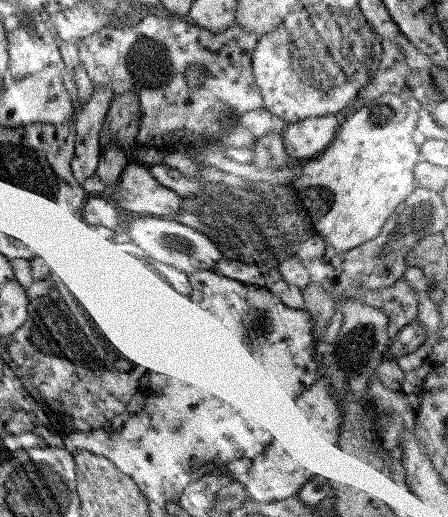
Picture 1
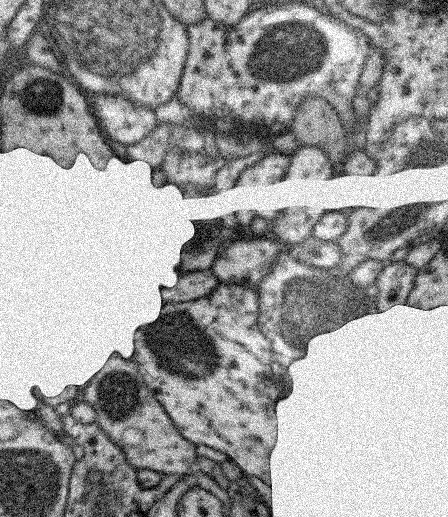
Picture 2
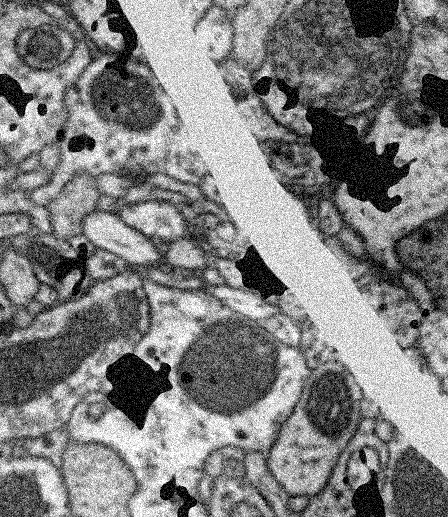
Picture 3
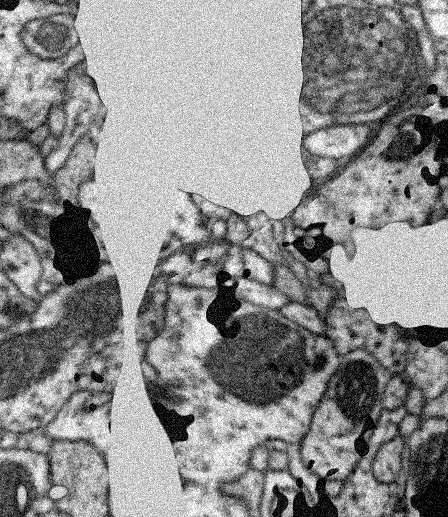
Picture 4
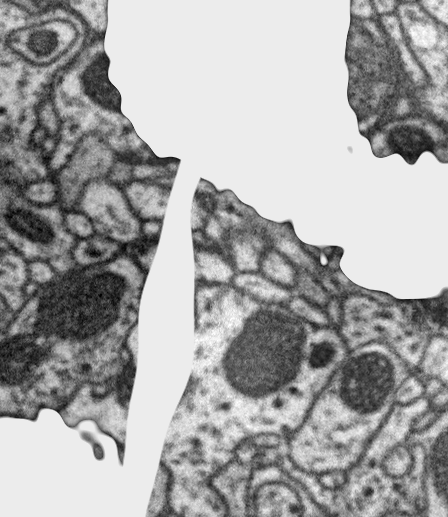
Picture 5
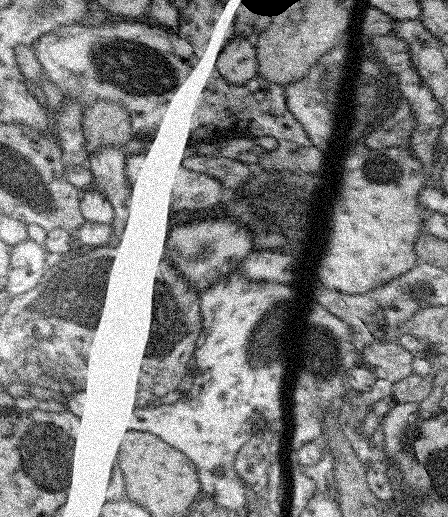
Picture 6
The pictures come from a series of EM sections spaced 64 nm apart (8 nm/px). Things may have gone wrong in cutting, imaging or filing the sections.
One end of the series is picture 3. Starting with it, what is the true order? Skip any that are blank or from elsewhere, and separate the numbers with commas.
3, 4, 5, 2, 6, 1

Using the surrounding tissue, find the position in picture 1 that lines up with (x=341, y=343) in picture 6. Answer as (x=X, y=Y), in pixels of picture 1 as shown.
(x=376, y=339)

